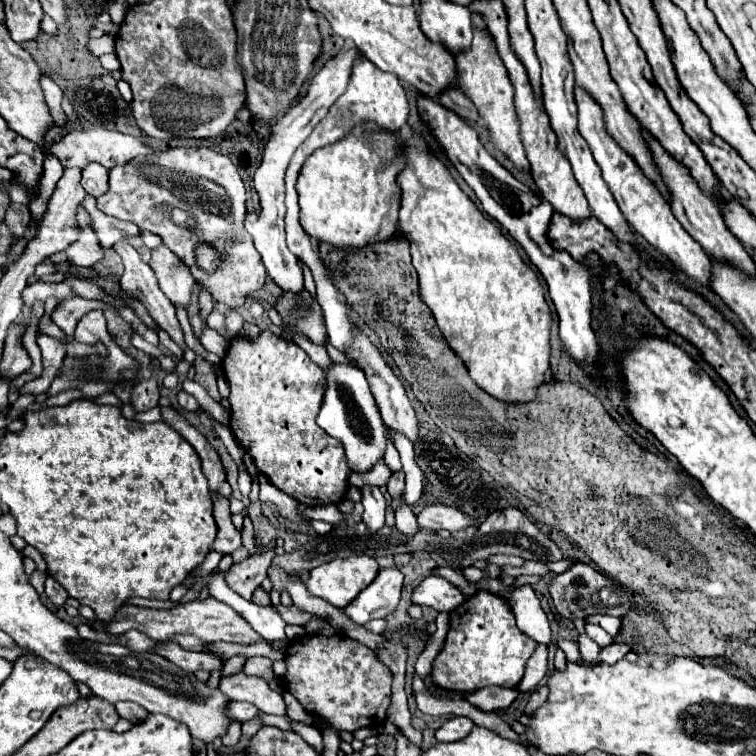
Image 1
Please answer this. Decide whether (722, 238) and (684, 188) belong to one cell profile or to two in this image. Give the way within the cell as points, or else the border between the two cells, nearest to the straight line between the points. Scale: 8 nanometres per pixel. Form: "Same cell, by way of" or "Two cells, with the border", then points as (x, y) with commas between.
Same cell, by way of (701, 213)

